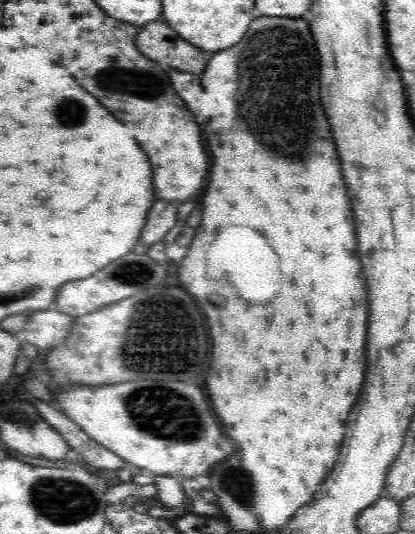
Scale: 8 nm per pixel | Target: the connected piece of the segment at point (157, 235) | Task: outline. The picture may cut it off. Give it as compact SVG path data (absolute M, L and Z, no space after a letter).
M154 201L146 219L146 225L142 229L139 243L151 246L166 237L166 233L176 225L177 204L167 201Z

